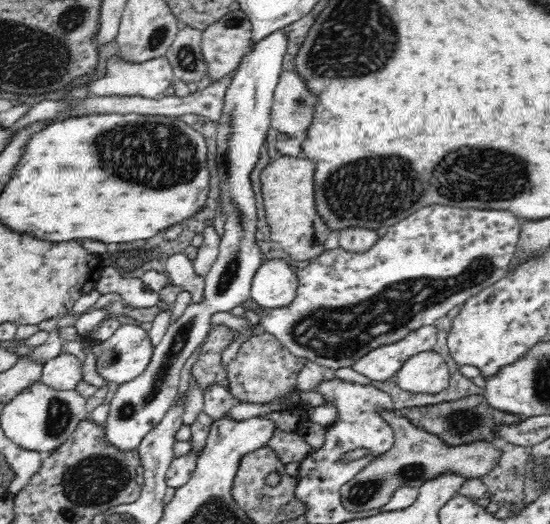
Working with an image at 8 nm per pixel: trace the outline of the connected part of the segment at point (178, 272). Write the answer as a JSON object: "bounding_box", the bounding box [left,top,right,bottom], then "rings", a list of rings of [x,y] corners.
{"bounding_box":[163,253,205,302],"rings":[[[176,253],[163,263],[165,273],[172,278],[172,285],[181,286],[191,293],[191,301],[199,302],[203,298],[205,277],[195,269],[193,260],[184,253]]]}

